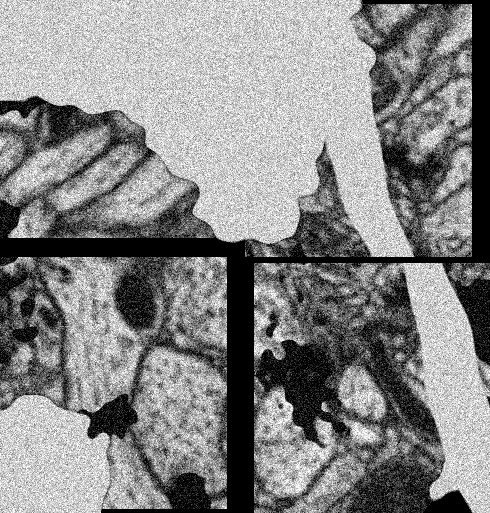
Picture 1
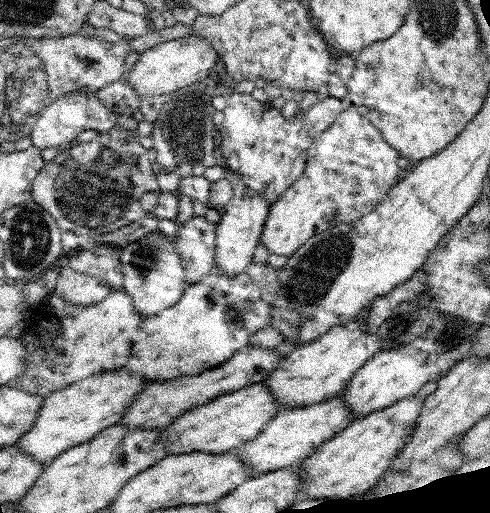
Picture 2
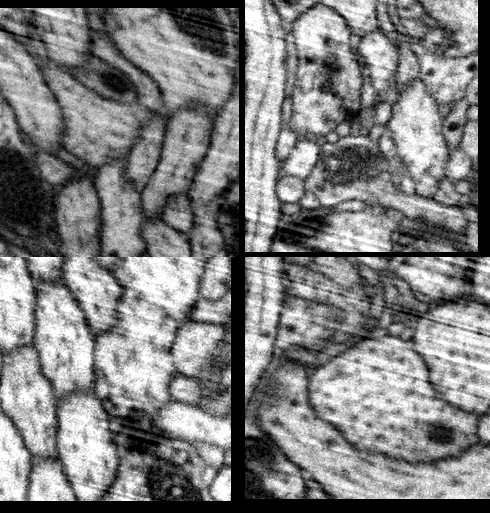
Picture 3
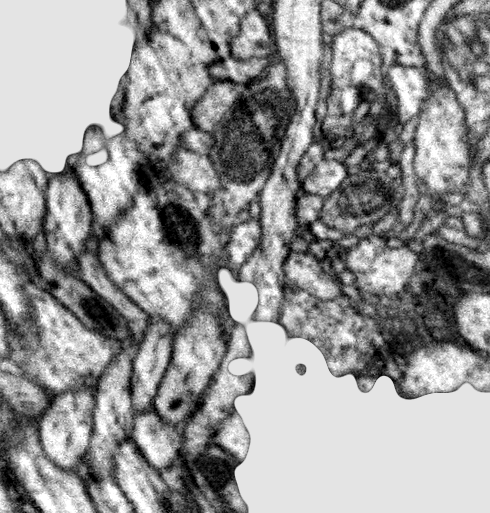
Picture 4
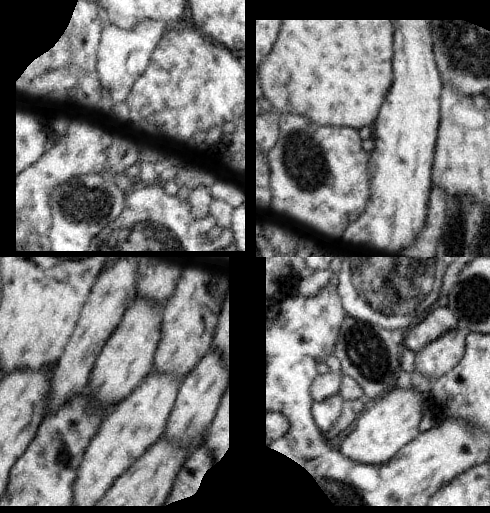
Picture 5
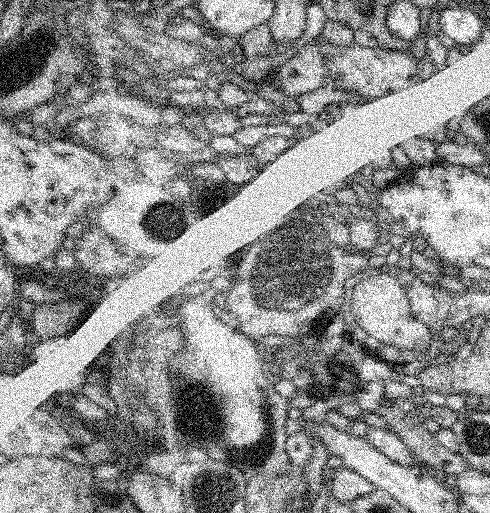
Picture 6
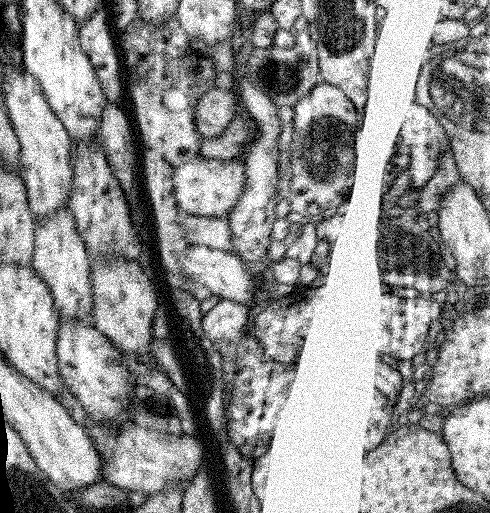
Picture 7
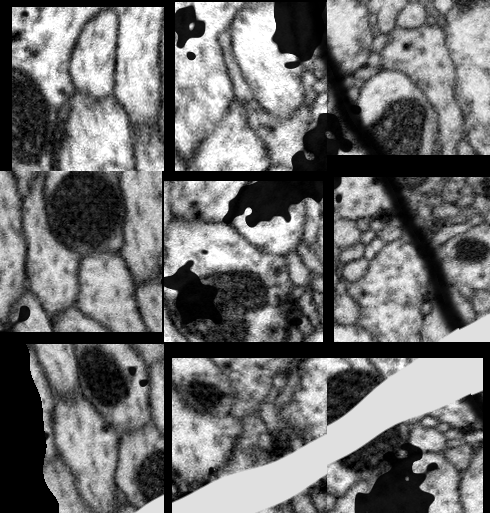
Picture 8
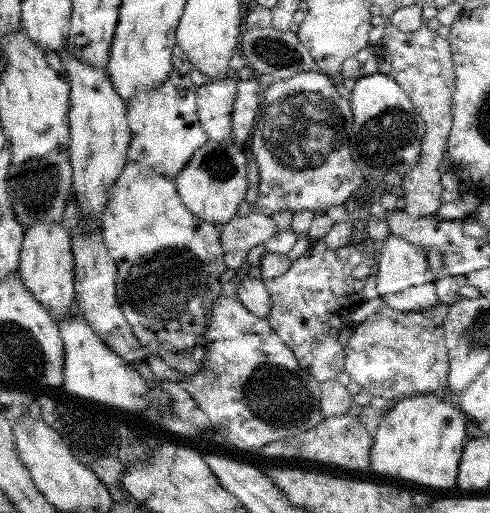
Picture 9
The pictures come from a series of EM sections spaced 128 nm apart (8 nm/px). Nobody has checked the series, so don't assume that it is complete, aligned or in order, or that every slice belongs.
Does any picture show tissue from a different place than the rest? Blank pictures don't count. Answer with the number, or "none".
6

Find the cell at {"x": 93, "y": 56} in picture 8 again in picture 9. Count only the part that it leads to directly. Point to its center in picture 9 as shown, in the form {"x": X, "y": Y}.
{"x": 46, "y": 17}

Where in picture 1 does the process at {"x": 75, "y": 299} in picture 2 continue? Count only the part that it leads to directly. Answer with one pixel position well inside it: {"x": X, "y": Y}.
{"x": 387, "y": 16}

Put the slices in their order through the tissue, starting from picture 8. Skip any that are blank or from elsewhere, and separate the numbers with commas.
8, 9, 5, 2, 7, 3, 4, 1

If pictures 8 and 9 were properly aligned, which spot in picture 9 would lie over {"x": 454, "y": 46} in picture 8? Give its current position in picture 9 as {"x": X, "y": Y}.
{"x": 451, "y": 67}

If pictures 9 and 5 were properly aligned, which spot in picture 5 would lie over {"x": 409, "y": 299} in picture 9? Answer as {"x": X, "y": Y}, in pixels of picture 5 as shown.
{"x": 155, "y": 117}

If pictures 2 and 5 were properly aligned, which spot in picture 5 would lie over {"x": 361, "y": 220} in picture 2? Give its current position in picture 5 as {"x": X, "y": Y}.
{"x": 356, "y": 210}

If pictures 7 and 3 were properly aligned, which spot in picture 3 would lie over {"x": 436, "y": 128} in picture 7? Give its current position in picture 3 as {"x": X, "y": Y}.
{"x": 402, "y": 49}

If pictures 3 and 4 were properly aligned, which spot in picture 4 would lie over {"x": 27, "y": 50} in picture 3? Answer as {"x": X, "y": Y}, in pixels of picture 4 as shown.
{"x": 32, "y": 288}

